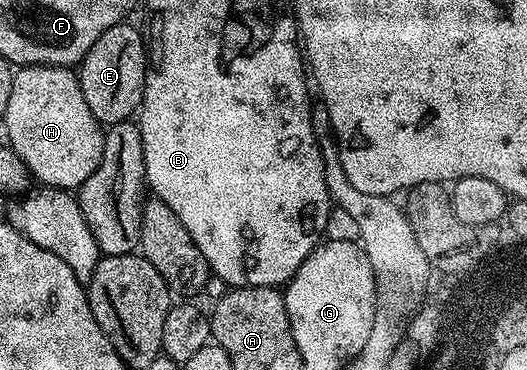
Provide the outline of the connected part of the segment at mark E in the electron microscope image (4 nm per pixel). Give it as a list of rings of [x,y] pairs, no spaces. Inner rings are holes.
[[[129,22],[116,24],[111,26],[111,30],[103,30],[103,34],[99,34],[95,46],[91,46],[81,60],[79,79],[83,98],[87,98],[91,114],[95,114],[102,126],[130,119],[141,107],[147,71],[147,40],[142,33],[141,36]]]

